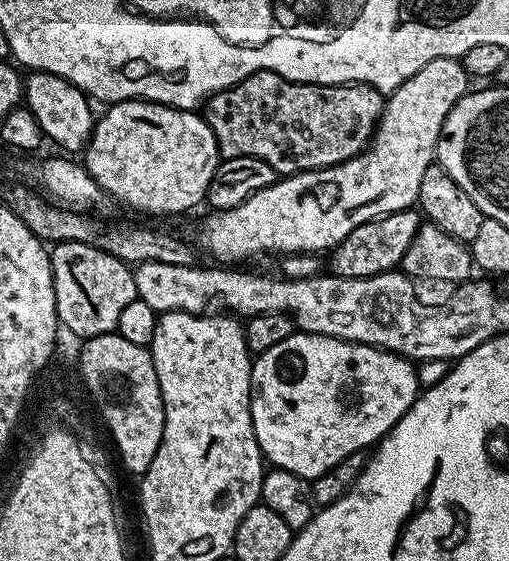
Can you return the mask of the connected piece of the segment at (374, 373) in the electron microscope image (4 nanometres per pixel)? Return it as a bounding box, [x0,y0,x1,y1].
[251,332,420,480]

